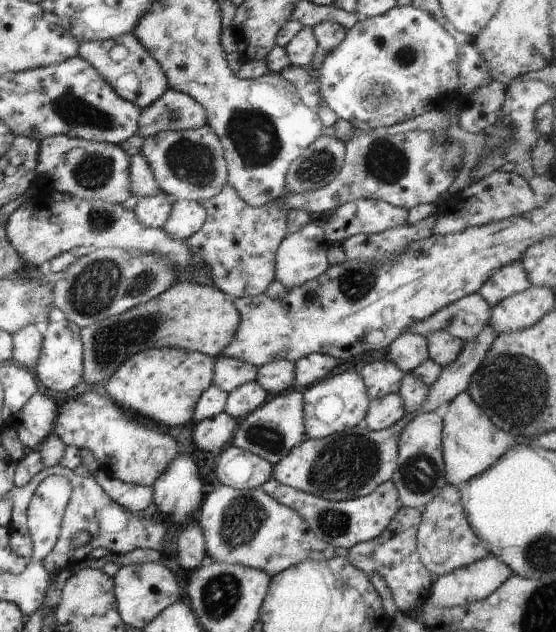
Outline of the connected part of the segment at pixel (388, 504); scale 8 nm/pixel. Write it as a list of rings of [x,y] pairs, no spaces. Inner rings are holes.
[[[269,479],[265,484],[258,487],[265,494],[269,494],[275,502],[293,510],[299,514],[299,518],[305,520],[307,528],[319,541],[335,548],[351,549],[359,543],[367,542],[376,538],[387,528],[387,524],[393,518],[395,510],[402,505],[399,503],[395,486],[388,481],[379,484],[368,496],[353,498],[345,501],[331,501],[318,498],[311,494],[300,492],[295,488],[284,486],[277,480]]]

